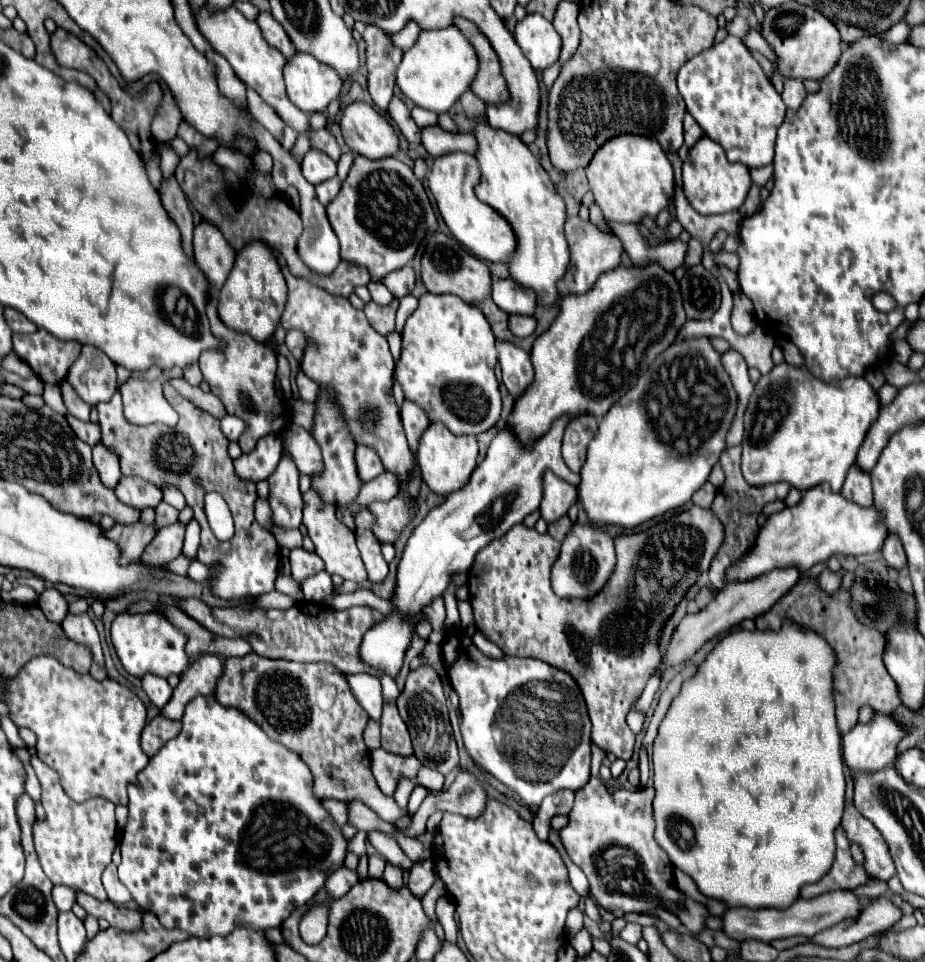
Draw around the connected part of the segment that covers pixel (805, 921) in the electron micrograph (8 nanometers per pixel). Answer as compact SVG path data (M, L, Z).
M837 890L837 892L827 892L823 896L805 900L799 898L795 900L789 908L783 910L747 910L747 908L729 908L721 920L723 920L723 932L737 940L737 942L745 942L745 940L761 940L761 942L773 942L777 938L789 938L789 936L815 936L817 932L831 928L833 924L845 920L845 918L853 918L857 916L857 912L861 912L863 902L851 896L851 890Z

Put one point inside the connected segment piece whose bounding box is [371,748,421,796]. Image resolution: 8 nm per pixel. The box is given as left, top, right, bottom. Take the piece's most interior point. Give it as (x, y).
(387, 768)

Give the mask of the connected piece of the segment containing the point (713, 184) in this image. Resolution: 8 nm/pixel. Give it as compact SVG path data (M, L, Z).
M703 136L691 150L687 160L683 162L683 192L687 202L701 214L701 216L709 216L709 214L725 214L725 212L733 212L739 210L747 192L751 188L751 180L749 180L749 168L743 164L733 164L725 158L723 148L709 140L707 136Z

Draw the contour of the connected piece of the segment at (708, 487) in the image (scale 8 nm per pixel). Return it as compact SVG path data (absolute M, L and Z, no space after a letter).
M707 482L707 484L703 484L703 486L693 494L691 500L693 500L693 504L697 504L697 506L701 506L701 508L709 508L709 506L713 504L715 494L717 494L717 490L713 488L711 482Z

